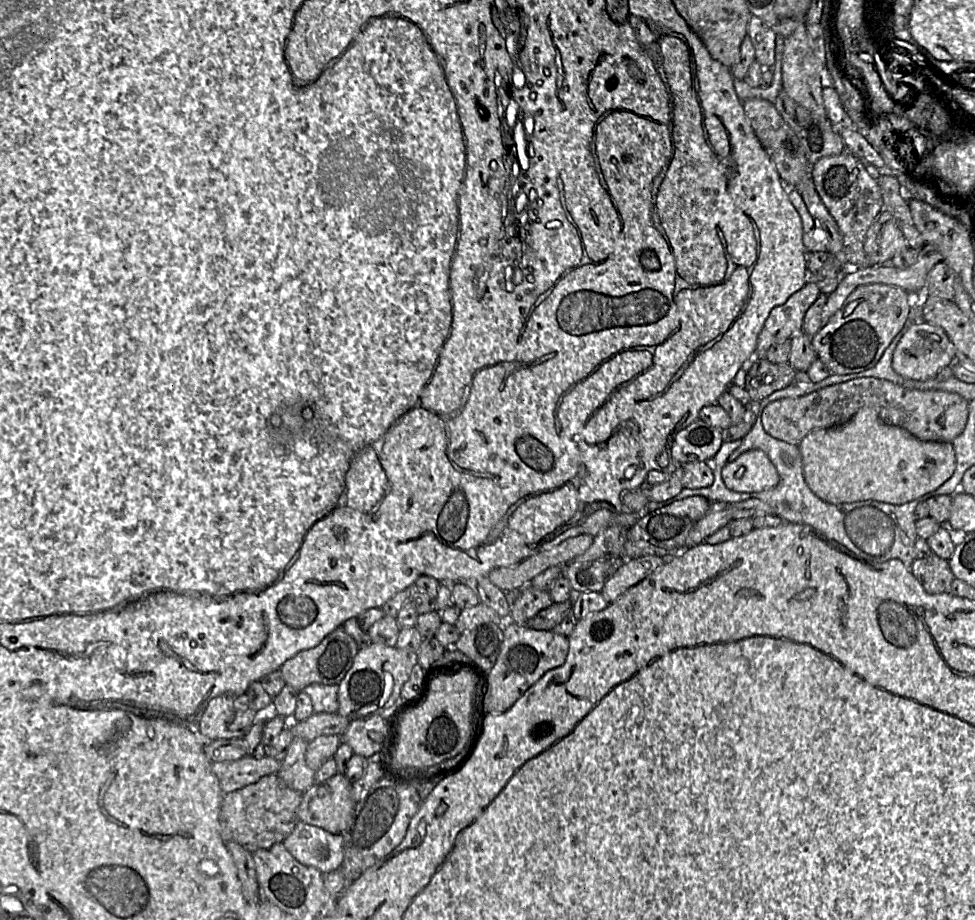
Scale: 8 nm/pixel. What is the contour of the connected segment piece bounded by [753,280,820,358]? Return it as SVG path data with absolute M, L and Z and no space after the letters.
M808 280L784 304L774 307L758 336L753 358L766 358L766 353L773 344L782 343L801 333L805 313L819 295L816 281Z

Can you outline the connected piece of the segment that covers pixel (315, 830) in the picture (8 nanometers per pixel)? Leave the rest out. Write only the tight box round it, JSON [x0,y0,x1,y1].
[282,821,343,874]

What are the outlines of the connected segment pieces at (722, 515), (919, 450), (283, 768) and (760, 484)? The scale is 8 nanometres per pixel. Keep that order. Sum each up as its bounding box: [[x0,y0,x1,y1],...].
[[685,502,731,548],[798,407,956,505],[276,737,315,793],[722,450,779,492]]

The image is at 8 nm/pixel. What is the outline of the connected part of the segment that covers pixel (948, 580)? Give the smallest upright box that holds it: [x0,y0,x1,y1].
[911,553,955,594]

